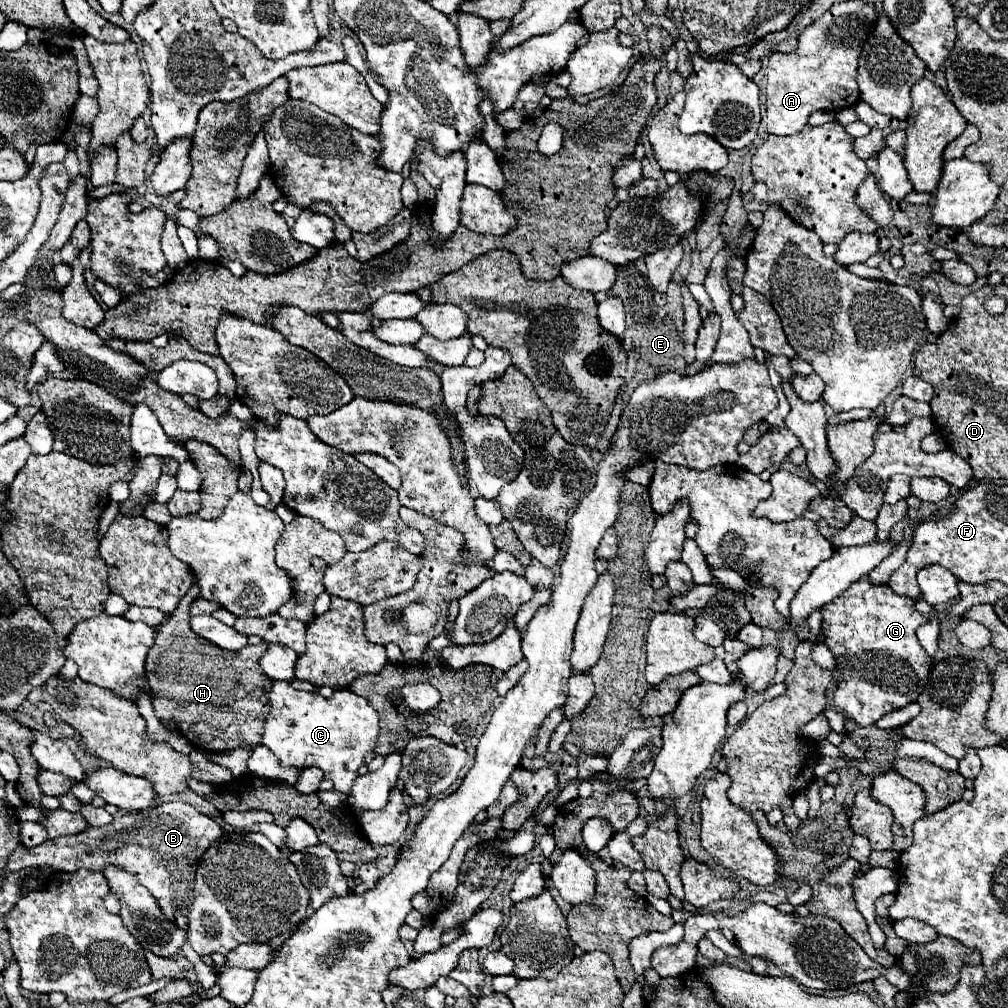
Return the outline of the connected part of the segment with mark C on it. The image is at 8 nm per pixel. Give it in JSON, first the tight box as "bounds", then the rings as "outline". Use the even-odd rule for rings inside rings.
{"bounds":[262,681,380,794],"outline":[[[275,681],[269,693],[269,708],[262,742],[280,764],[300,770],[318,766],[334,782],[334,790],[348,794],[364,756],[372,752],[380,732],[378,712],[372,704],[346,688],[324,698],[317,692],[296,690],[288,682]]]}

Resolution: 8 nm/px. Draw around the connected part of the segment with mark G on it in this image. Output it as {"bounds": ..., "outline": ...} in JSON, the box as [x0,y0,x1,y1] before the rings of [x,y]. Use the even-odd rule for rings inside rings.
{"bounds":[822,576,932,726],"outline":[[[864,576],[822,610],[822,626],[826,630],[824,642],[836,656],[838,688],[834,694],[834,706],[844,714],[846,720],[852,720],[856,726],[872,726],[884,714],[916,702],[928,682],[932,658],[926,654],[916,638],[916,628],[926,624],[928,618],[914,606],[916,600],[902,598],[900,594],[894,594],[888,584],[872,584],[870,578]]]}

